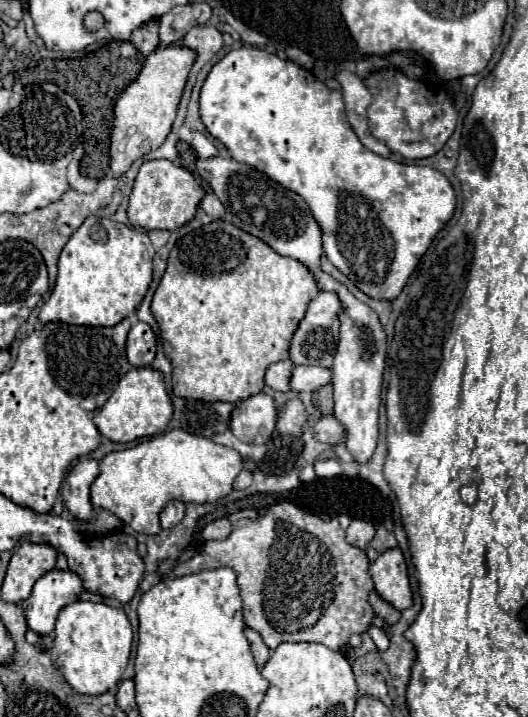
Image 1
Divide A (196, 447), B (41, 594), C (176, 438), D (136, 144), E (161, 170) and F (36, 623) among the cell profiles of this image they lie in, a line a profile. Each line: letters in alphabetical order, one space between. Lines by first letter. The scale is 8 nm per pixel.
A C
B F
D
E

